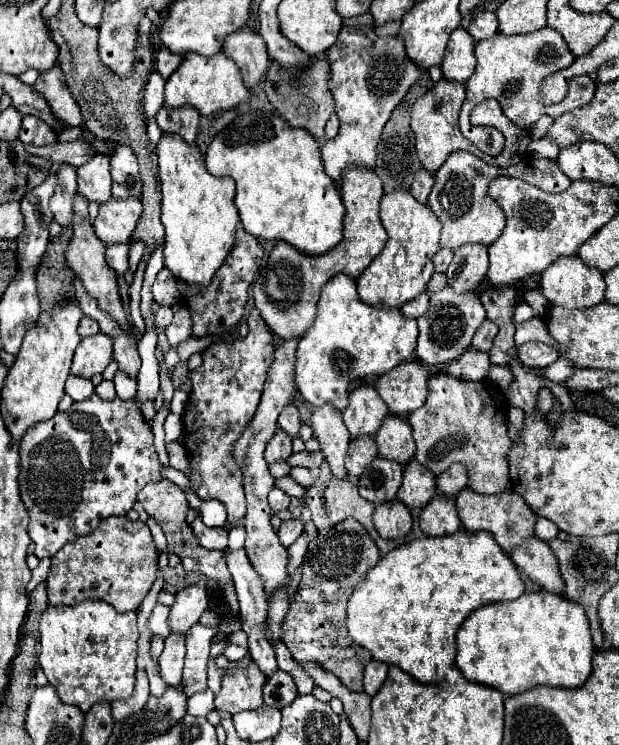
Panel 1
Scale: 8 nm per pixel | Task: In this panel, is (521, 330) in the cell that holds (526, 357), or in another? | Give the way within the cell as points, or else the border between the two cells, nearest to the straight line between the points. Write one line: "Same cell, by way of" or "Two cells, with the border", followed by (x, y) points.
Two cells, with the border (518, 347), (530, 341), (540, 341), (550, 345), (555, 351), (561, 352)

